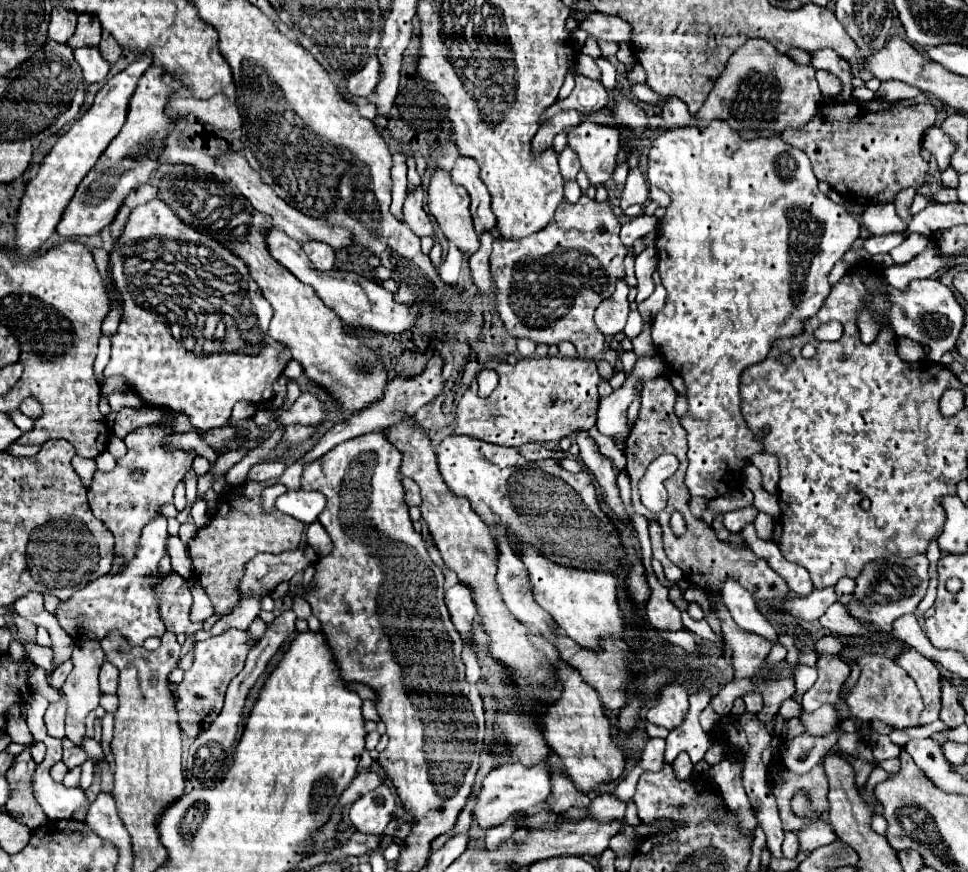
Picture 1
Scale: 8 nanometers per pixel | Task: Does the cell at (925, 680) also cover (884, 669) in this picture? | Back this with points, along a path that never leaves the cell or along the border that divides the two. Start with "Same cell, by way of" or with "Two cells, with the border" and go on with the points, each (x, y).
Two cells, with the border (896, 661), (906, 670), (910, 678), (914, 679), (923, 700), (923, 710), (917, 726)

